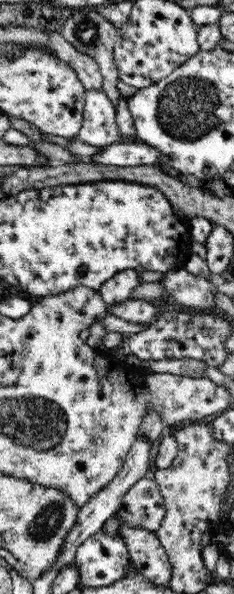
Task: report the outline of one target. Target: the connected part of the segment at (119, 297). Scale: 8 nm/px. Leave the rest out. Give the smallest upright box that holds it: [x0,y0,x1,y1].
[100,269,144,305]

